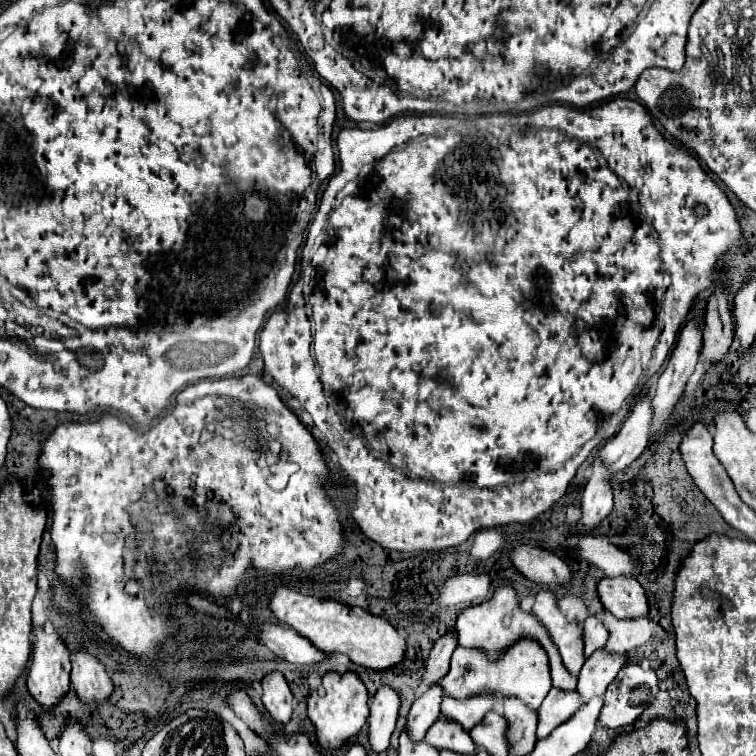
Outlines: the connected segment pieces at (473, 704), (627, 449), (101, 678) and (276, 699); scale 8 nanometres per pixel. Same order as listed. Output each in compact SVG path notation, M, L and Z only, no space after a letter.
M445 695L441 703L441 715L457 721L463 729L469 731L471 727L475 727L475 723L479 723L479 719L483 719L487 711L495 707L495 701L495 695L477 695L475 699L451 699L449 695Z
M651 393L637 399L621 431L597 451L597 457L603 459L603 463L613 473L625 469L631 461L635 461L649 447L651 421L653 421L651 399L653 399Z
M77 649L71 655L71 665L71 683L81 701L99 703L111 695L113 683L105 671L105 665L97 661L87 649Z
M279 671L267 673L261 681L263 685L263 705L277 723L287 723L293 711L293 693Z

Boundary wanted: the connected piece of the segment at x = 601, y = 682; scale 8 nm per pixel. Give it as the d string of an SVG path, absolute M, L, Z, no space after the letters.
M605 649L595 651L595 655L591 655L585 661L585 665L579 673L577 691L581 693L583 703L587 703L595 695L603 695L605 689L609 687L609 683L619 673L619 669L625 667L627 663L629 663L627 653L609 653Z

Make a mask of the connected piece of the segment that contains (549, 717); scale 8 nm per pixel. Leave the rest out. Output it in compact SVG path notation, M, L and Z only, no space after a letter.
M553 687L537 711L539 713L537 737L539 739L547 737L557 725L565 723L579 707L581 707L581 703L579 703L579 695L575 695L575 691L563 693L557 687Z

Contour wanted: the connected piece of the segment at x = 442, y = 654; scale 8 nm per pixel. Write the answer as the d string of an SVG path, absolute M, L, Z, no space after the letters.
M455 629L447 631L443 637L437 639L437 643L431 649L431 655L425 663L427 673L423 675L423 683L439 683L443 679L443 675L447 675L447 667L451 661L451 655L455 651L457 643L455 643Z

